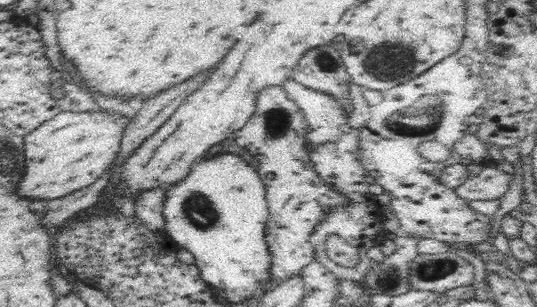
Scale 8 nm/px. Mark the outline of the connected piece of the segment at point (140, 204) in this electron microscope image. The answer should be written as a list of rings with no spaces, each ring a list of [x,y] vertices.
[[[154,188],[154,190],[144,190],[142,196],[133,198],[135,214],[140,221],[152,232],[165,231],[165,221],[163,216],[164,202],[166,193],[165,188]]]

